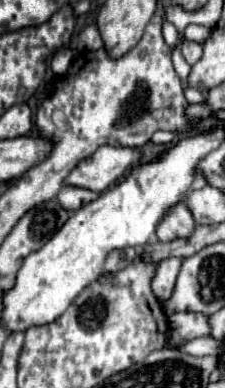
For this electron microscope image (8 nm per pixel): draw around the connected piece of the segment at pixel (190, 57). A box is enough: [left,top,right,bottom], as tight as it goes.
[181,41,203,65]

